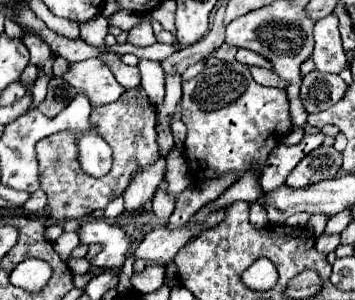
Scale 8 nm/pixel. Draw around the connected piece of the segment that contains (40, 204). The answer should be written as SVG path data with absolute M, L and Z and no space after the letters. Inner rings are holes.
M42 189L34 191L30 195L30 199L24 203L24 209L30 211L30 213L36 213L36 211L42 211L46 207L46 193Z

